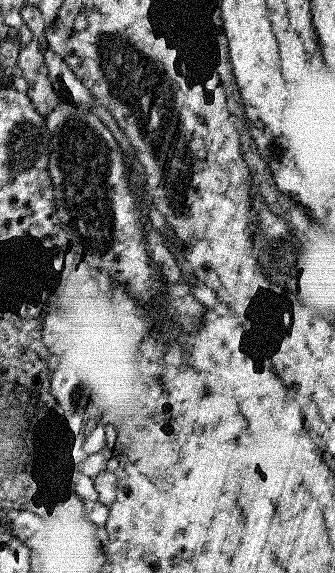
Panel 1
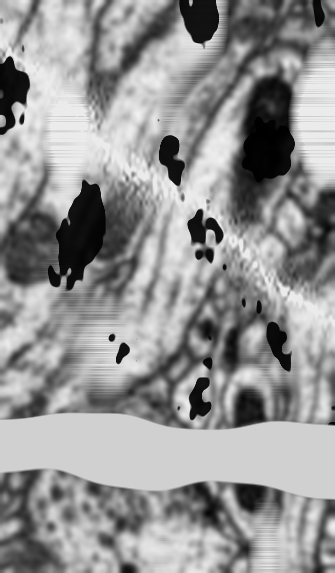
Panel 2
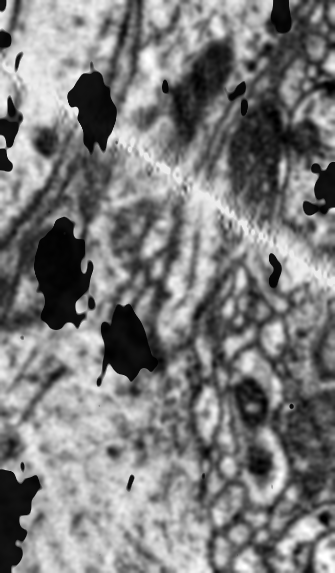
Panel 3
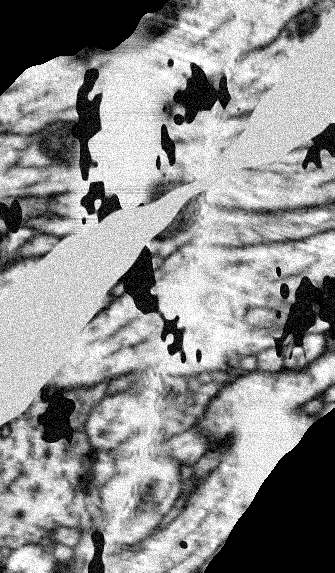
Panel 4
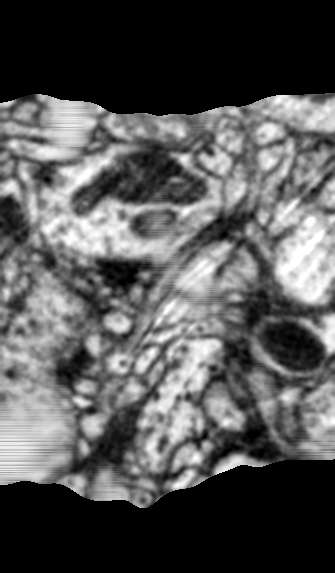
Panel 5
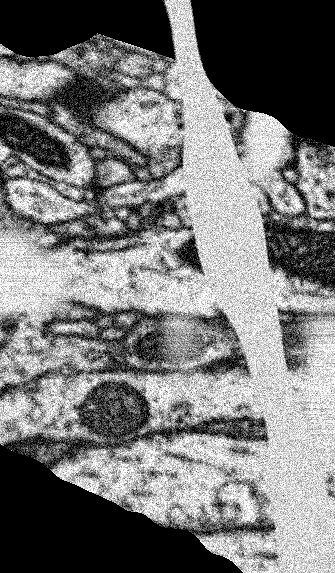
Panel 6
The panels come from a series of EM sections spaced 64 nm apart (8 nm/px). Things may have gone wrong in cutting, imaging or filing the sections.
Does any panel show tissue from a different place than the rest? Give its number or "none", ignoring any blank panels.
5

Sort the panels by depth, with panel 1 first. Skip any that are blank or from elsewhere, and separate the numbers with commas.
1, 3, 6, 2, 4

